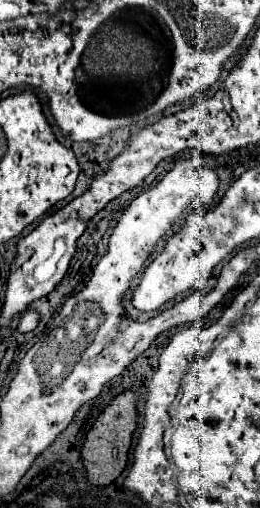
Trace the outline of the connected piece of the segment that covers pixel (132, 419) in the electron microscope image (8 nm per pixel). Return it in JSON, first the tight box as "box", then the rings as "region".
{"box":[81,389,139,485],"region":[[[131,389],[123,391],[103,409],[93,429],[89,431],[87,441],[81,449],[81,455],[83,455],[83,465],[87,469],[87,477],[93,485],[109,485],[125,469],[127,453],[131,447],[131,437],[137,429],[137,401],[139,401],[137,391],[131,391]]]}

